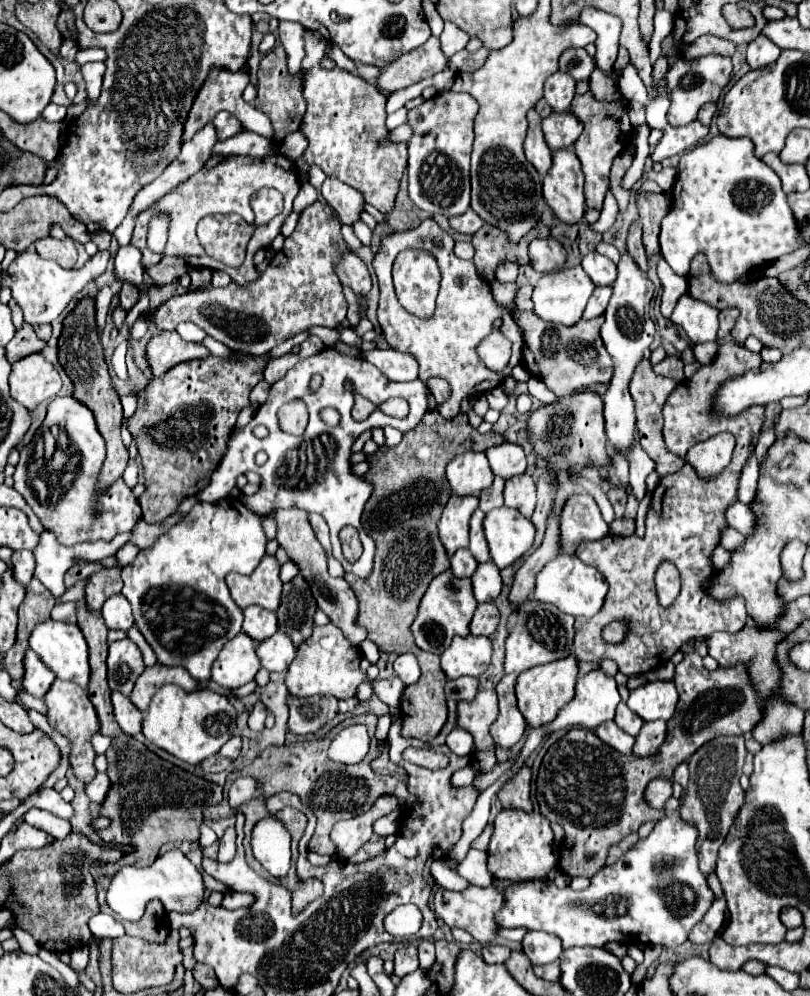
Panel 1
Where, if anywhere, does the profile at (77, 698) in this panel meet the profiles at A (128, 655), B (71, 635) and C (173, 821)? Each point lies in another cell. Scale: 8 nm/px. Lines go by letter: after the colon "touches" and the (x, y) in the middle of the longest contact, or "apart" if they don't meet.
A: apart
B: touches (72, 681)
C: touches (95, 709)

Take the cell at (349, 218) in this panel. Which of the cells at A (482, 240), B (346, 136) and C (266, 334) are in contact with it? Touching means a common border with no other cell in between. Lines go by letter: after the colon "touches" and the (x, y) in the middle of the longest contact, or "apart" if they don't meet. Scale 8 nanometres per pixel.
A: apart
B: touches (350, 186)
C: touches (334, 211)

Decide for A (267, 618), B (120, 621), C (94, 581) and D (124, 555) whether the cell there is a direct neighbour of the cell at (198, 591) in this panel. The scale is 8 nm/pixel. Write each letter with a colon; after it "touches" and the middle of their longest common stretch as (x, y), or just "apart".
A: touches (242, 620)
B: touches (130, 606)
C: touches (122, 580)
D: touches (132, 561)

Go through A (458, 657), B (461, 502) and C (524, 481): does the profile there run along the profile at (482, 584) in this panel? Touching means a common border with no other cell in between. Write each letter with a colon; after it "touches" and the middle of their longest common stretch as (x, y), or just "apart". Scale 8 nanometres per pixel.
A: apart
B: apart
C: apart

